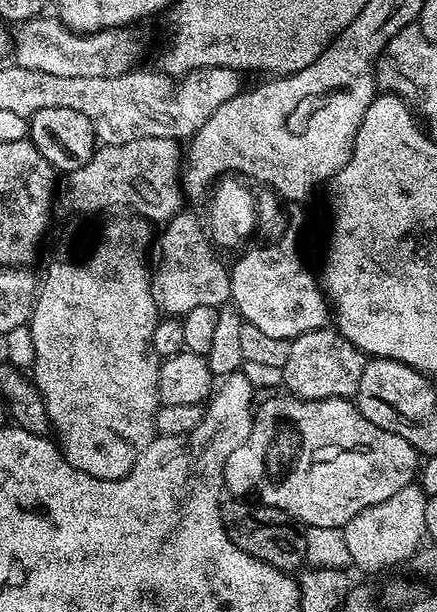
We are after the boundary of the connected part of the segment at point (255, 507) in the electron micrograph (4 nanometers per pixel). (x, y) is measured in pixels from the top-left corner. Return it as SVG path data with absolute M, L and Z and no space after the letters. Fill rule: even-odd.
M224 500L220 509L220 520L223 521L224 532L227 533L227 537L230 537L233 544L249 556L273 568L293 573L300 570L305 563L305 543L304 534L296 526L289 524L288 519L288 516L281 510L246 500Z

